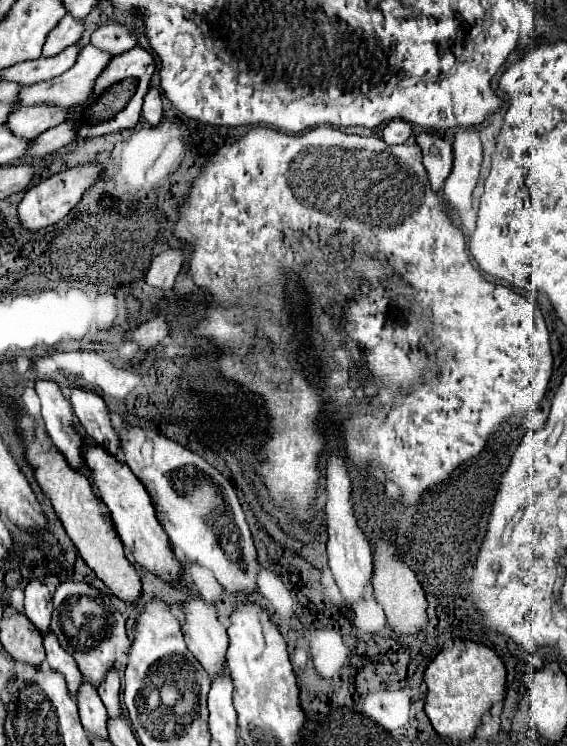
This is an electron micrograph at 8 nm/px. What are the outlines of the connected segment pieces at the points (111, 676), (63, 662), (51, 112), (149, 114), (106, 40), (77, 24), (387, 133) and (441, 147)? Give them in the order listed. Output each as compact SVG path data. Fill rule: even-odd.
M112 668L106 678L98 686L98 694L108 710L108 716L122 716L122 702L120 702L120 680L118 680L118 670Z
M46 632L44 634L44 648L46 648L46 664L56 670L62 672L66 682L68 682L68 690L72 696L76 696L78 692L78 684L82 682L82 674L78 670L78 664L74 662L74 658L60 646L58 638L54 636L54 632Z
M34 104L20 106L14 114L10 114L6 126L22 138L38 138L48 128L62 124L68 118L68 110L56 104Z
M150 88L150 92L146 94L146 100L144 100L142 116L150 124L158 124L160 122L160 118L162 118L162 96L160 96L160 90Z
M108 22L92 34L92 44L100 50L106 50L106 52L118 56L122 52L132 50L138 44L136 28L120 24L120 22Z
M66 14L58 26L50 32L50 36L46 38L44 44L44 56L54 56L60 54L64 48L68 48L70 44L78 42L80 36L84 34L84 22L82 20L74 20L74 16Z
M392 120L390 124L384 126L384 130L382 130L382 140L384 140L388 146L404 144L406 140L410 140L410 124L402 124L402 120Z
M420 134L416 138L416 142L424 154L424 168L428 172L432 190L440 192L446 178L452 172L452 146L450 146L450 142L442 140L434 134Z

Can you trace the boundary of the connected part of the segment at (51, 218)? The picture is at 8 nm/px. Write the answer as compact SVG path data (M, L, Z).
M88 162L88 164L80 164L74 168L62 170L46 180L40 180L36 186L32 186L26 192L24 200L18 206L18 218L20 218L22 226L28 230L40 230L40 228L56 224L82 200L82 196L96 184L96 180L100 176L102 176L102 166L96 162Z

